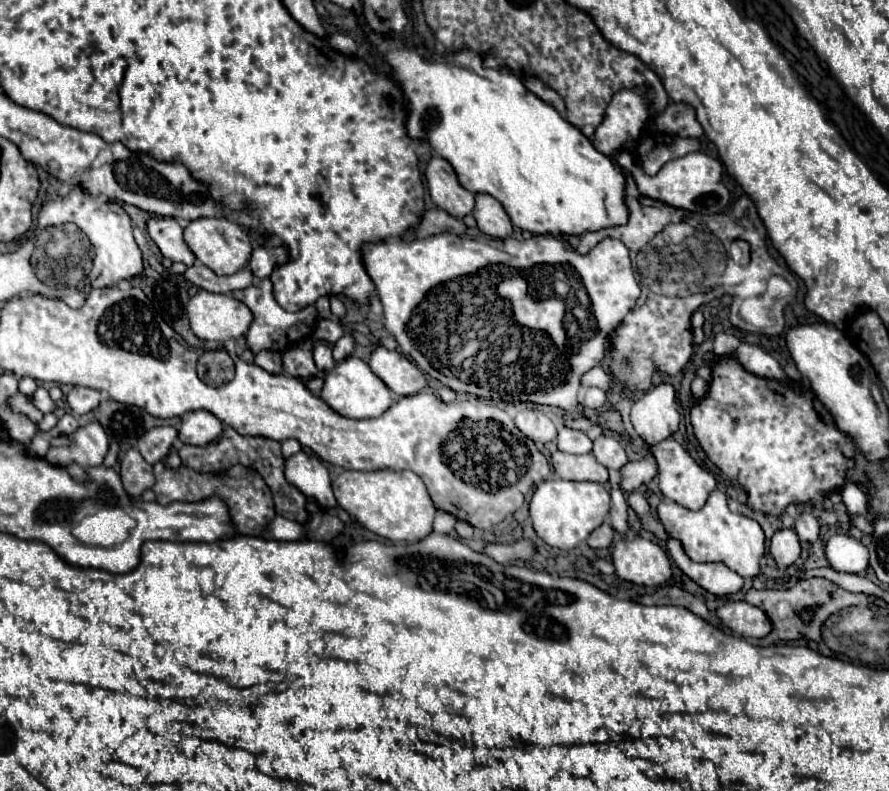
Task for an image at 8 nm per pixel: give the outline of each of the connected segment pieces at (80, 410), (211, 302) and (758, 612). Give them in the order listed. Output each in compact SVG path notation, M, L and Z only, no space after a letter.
M73 386L71 392L67 394L67 404L77 414L87 414L87 412L95 410L99 406L99 402L101 402L101 392L93 390L93 388Z
M199 290L189 300L187 316L199 340L241 338L253 322L253 314L243 302L207 290Z
M745 600L727 602L719 606L715 614L729 630L745 638L763 638L771 632L771 622L767 620L767 614L761 608L747 604Z

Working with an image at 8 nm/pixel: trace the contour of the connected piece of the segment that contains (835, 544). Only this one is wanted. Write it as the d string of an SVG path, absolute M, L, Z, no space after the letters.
M833 534L825 542L825 558L837 572L865 574L869 566L869 550L851 534Z

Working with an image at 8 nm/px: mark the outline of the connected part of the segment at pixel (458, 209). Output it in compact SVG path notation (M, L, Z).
M433 156L425 168L425 178L429 196L441 210L455 218L463 218L473 210L475 196L459 184L457 174L447 160Z

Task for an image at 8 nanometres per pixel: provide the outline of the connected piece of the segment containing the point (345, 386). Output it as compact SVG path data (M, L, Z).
M355 356L345 358L323 376L323 388L319 392L319 398L337 414L355 420L381 416L391 406L391 390L371 372L371 368L363 360Z

